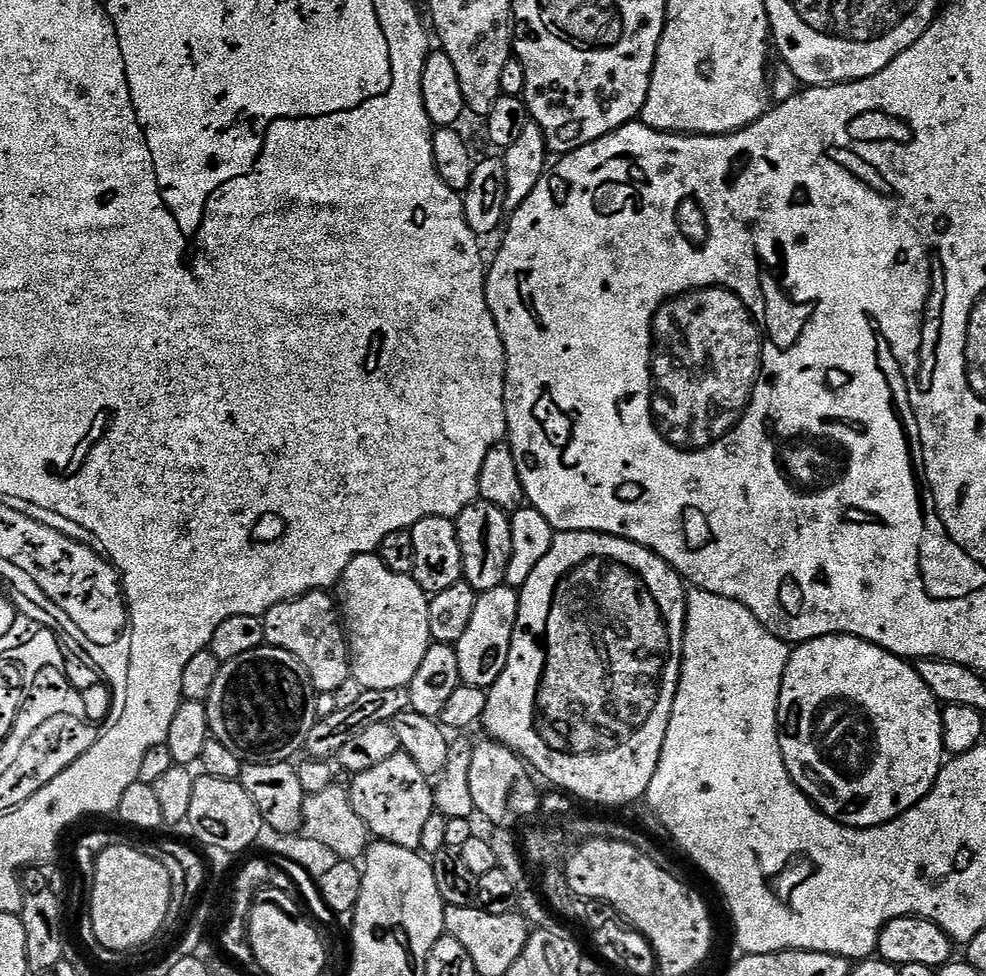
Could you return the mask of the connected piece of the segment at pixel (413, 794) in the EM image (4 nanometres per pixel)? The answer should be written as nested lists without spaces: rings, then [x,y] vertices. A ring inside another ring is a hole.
[[[401,750],[394,754],[394,758],[388,758],[381,765],[374,766],[374,770],[355,773],[351,780],[353,809],[369,833],[377,841],[386,844],[419,849],[424,840],[426,822],[430,822],[434,814],[436,798],[429,777],[424,776],[418,766],[414,766],[414,758],[410,758]]]

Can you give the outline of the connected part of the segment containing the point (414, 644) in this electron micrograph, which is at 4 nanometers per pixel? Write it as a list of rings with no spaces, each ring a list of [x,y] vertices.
[[[379,555],[355,556],[346,566],[338,581],[338,607],[342,613],[348,634],[348,650],[352,661],[351,679],[356,680],[368,692],[385,692],[395,688],[407,688],[426,658],[426,650],[434,642],[430,634],[429,593],[423,592],[411,576],[394,574],[380,560]]]

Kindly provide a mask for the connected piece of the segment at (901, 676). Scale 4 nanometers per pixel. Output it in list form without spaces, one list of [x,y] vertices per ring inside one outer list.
[[[823,636],[817,640],[808,640],[805,644],[797,644],[791,649],[782,678],[778,722],[780,723],[780,749],[790,778],[796,783],[798,790],[802,790],[802,794],[806,794],[822,814],[826,814],[831,820],[836,820],[845,828],[877,828],[892,820],[899,820],[915,804],[928,797],[928,792],[935,786],[938,774],[946,763],[942,705],[930,690],[930,686],[922,682],[915,667],[907,659],[895,656],[885,648],[860,640],[856,636]]]

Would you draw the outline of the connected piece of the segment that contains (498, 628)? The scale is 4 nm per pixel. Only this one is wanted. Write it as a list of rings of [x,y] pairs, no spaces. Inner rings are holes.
[[[501,586],[477,595],[470,626],[466,626],[466,634],[462,634],[462,638],[454,645],[463,683],[470,685],[471,688],[487,690],[494,686],[494,682],[498,682],[502,670],[506,670],[519,609],[520,597],[517,589]]]

